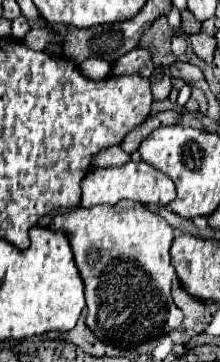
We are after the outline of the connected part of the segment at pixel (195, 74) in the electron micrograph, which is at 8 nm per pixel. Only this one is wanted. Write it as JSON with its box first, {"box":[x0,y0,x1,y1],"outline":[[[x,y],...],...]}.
{"box":[170,61,204,85],"outline":[[[176,61],[176,63],[170,67],[170,71],[172,71],[174,77],[182,79],[182,81],[188,83],[188,85],[194,85],[194,83],[198,83],[198,81],[204,79],[204,75],[202,75],[202,71],[200,71],[198,67],[194,67],[194,65],[190,65],[190,63],[182,63],[182,61]]]}

